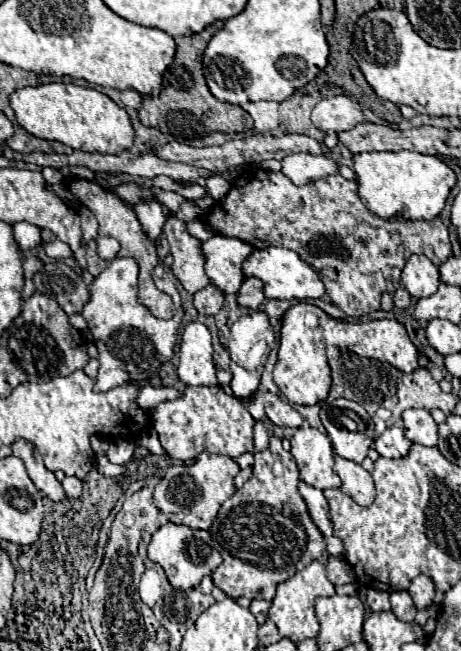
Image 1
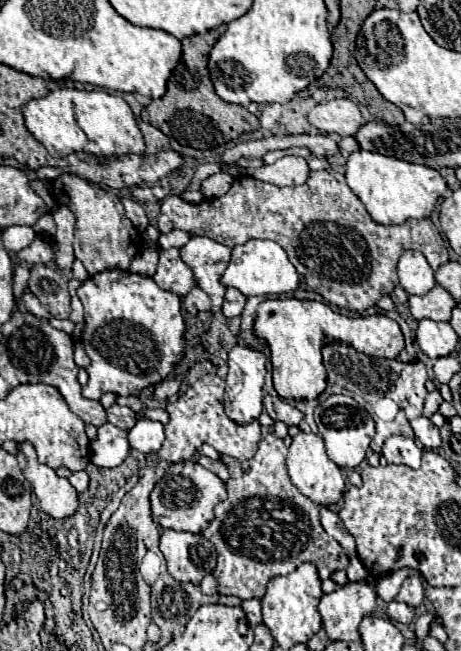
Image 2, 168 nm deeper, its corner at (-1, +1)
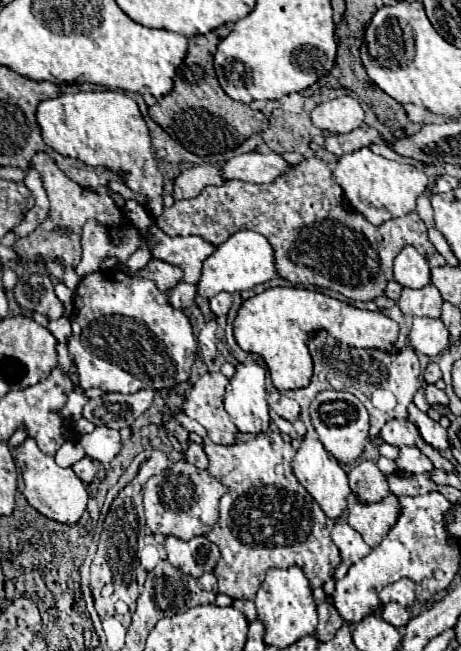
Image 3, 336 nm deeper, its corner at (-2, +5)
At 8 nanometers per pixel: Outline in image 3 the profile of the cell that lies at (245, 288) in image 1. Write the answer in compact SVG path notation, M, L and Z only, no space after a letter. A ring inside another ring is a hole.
M226 292L210 298L210 310L214 316L224 316L230 310L230 306L232 306L232 296Z

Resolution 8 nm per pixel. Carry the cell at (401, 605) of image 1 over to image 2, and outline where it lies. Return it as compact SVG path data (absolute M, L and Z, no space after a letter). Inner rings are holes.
M397 600L389 602L387 614L389 614L391 618L395 618L397 622L403 622L403 624L411 624L413 618L415 618L415 610L413 610L411 606L407 606L405 602L397 602Z

